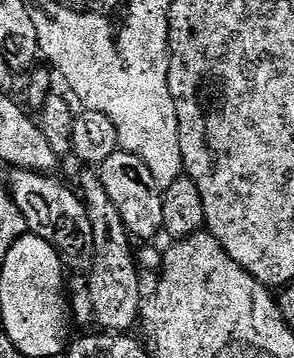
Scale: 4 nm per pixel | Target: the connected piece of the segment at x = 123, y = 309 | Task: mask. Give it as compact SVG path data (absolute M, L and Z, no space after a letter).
M96 170L83 171L80 172L79 191L89 212L93 234L93 272L89 275L89 299L93 302L93 315L102 332L129 333L134 330L132 327L141 315L141 277L137 273L139 263L135 258L135 247L133 251L129 230L125 228L125 222L121 220L111 197L107 197L107 189L103 189L100 174Z

